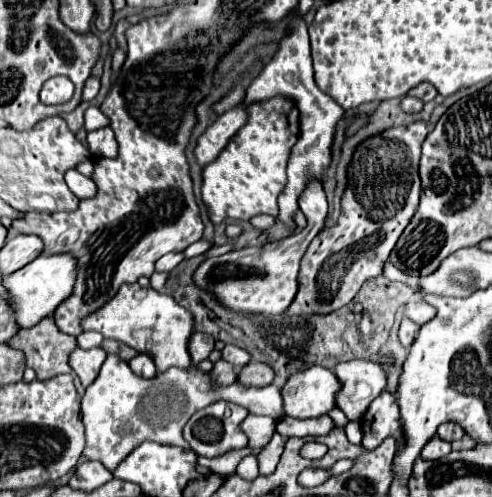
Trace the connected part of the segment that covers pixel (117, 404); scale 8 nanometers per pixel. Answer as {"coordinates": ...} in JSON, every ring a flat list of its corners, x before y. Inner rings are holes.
{"coordinates":[[110,354,102,364,98,378,86,388,82,406,84,406,84,426,86,426,86,448,84,456,88,460,100,460,108,470,114,470,130,450,140,446,144,440,168,444,168,446,182,446,188,450,186,440,182,438,182,426,186,418,208,406,214,400,228,400,234,404,244,406,252,414,266,414,276,420,284,418,284,400,282,390,276,384,264,388,244,388,240,384,230,386,214,386,208,374,196,370,168,368,164,374,154,378,136,376,128,362,120,360,116,354]]}

